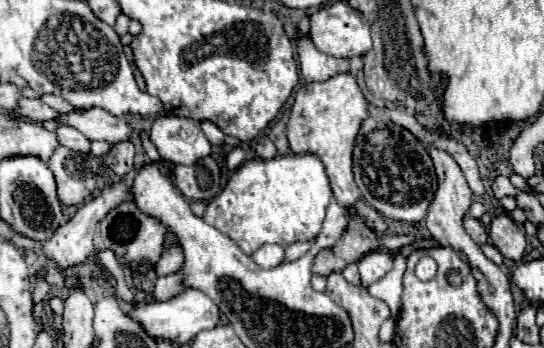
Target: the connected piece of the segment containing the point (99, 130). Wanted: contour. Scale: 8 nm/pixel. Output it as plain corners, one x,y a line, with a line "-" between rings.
100,107
92,109
74,109
70,113
58,113
56,121
66,127
74,127
84,133
90,141
108,141
118,143
130,137
130,123
124,117
114,117

